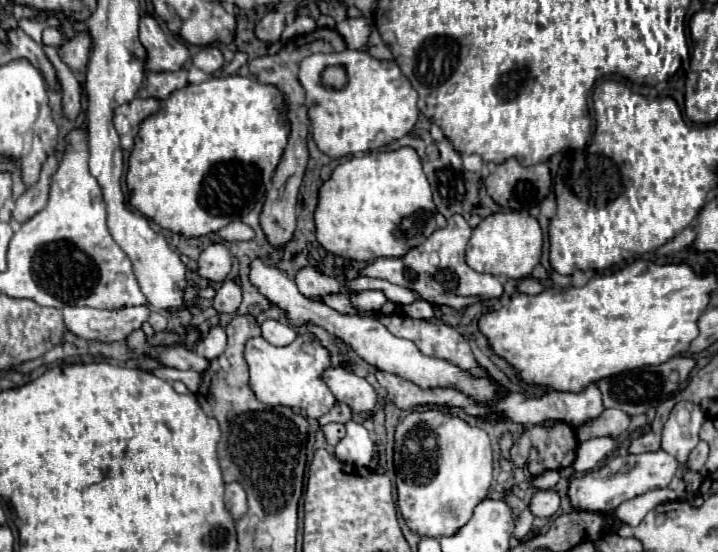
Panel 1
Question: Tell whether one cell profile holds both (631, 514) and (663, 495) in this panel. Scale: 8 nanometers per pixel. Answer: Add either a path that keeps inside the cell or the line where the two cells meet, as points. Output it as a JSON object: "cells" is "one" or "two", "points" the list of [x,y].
{"cells":"one","points":[[646,502]]}

